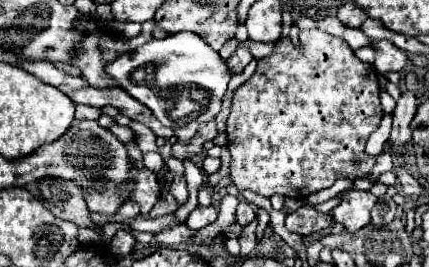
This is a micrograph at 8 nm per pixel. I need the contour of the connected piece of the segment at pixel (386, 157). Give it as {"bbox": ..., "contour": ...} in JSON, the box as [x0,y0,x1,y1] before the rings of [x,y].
{"bbox":[370,142,394,181],"contour":[[[386,142],[386,148],[388,152],[376,156],[376,168],[372,168],[372,173],[370,173],[370,180],[377,181],[382,172],[386,170],[392,170],[394,168],[394,158],[392,158],[392,152],[390,152],[390,144]]]}

